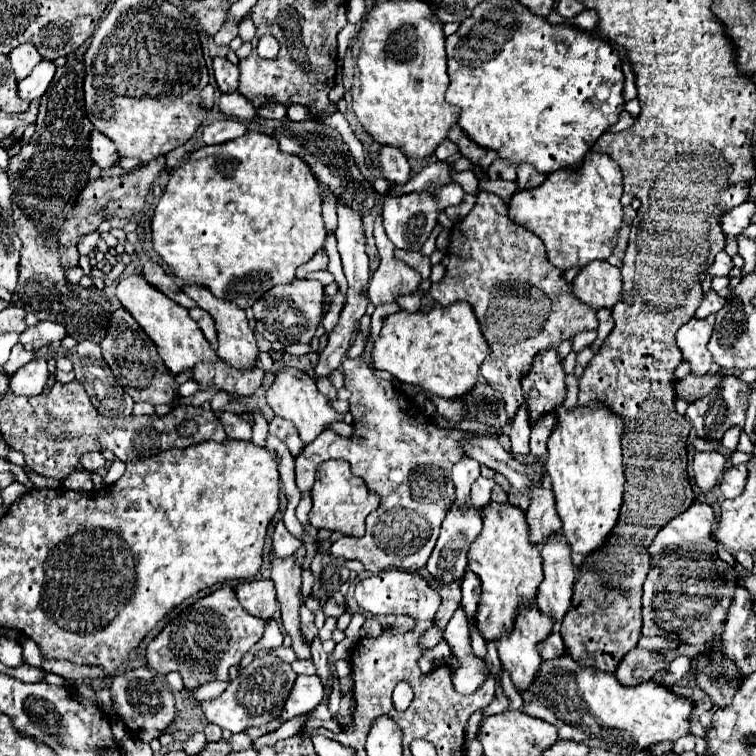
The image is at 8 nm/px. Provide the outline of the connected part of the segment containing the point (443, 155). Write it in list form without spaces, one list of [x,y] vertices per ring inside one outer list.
[[[444,140],[438,148],[436,148],[436,152],[434,152],[434,156],[438,158],[438,160],[446,160],[446,158],[450,158],[450,156],[454,156],[458,152],[458,146],[452,142],[452,140]]]

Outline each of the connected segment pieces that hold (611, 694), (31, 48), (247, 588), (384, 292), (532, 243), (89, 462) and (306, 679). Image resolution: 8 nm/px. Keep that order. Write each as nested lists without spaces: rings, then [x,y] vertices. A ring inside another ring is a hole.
[[[568,652],[540,664],[532,684],[524,690],[522,700],[522,710],[528,716],[554,724],[562,740],[576,740],[590,748],[608,748],[615,753],[629,755],[633,754],[633,746],[642,751],[654,742],[686,736],[688,714],[694,706],[690,698],[676,696],[672,690],[652,680],[636,686],[624,686],[618,682],[614,672],[588,668]],[[590,726],[594,730],[590,730]]]
[[[30,42],[20,44],[20,46],[16,46],[16,48],[10,52],[12,70],[14,70],[14,74],[16,74],[18,80],[26,78],[26,76],[32,72],[32,68],[34,68],[40,60],[42,60],[42,56],[38,54],[36,46],[30,44]]]
[[[248,580],[236,588],[236,598],[240,600],[242,608],[252,616],[268,620],[276,612],[276,590],[274,582],[268,580]]]
[[[379,214],[374,224],[374,240],[380,256],[380,266],[370,278],[370,284],[366,288],[368,302],[376,308],[380,304],[392,304],[402,294],[412,294],[422,284],[422,276],[404,266],[402,262],[396,262],[394,258],[394,244],[384,234],[383,219]]]
[[[480,192],[470,214],[452,228],[446,248],[450,264],[442,282],[432,284],[424,296],[420,310],[428,310],[432,302],[446,306],[456,300],[466,300],[472,304],[490,346],[490,356],[482,362],[480,374],[502,392],[511,422],[524,401],[521,380],[530,370],[532,358],[550,346],[558,348],[562,340],[582,330],[596,328],[598,320],[596,310],[574,296],[572,282],[564,280],[564,270],[550,264],[544,242],[510,222],[506,212],[506,202],[500,196]]]
[[[90,452],[90,454],[84,454],[82,456],[82,466],[86,468],[86,470],[98,470],[98,468],[104,468],[104,464],[106,464],[106,458],[100,454],[100,452]]]
[[[300,674],[292,686],[292,692],[282,708],[280,718],[290,720],[294,716],[300,716],[300,714],[314,710],[320,704],[322,696],[324,696],[324,686],[322,686],[320,678]]]

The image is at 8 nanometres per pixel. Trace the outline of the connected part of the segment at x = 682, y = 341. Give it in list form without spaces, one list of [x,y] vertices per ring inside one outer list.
[[[716,316],[708,318],[690,318],[680,330],[676,332],[676,342],[680,344],[682,358],[690,362],[694,374],[706,374],[712,366],[712,354],[708,352],[706,344],[712,336],[716,324]]]

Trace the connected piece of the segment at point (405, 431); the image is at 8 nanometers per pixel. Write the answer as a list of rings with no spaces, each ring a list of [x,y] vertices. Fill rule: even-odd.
[[[346,358],[342,366],[346,388],[350,390],[350,414],[354,416],[352,436],[344,438],[326,429],[306,445],[296,458],[296,484],[300,492],[311,490],[315,468],[326,460],[346,460],[352,474],[360,476],[380,496],[380,506],[366,518],[366,534],[362,538],[342,536],[342,542],[332,542],[330,554],[360,560],[374,574],[390,568],[418,570],[428,562],[444,514],[456,500],[452,466],[466,456],[462,442],[468,432],[436,428],[392,382],[378,380],[362,358]]]

